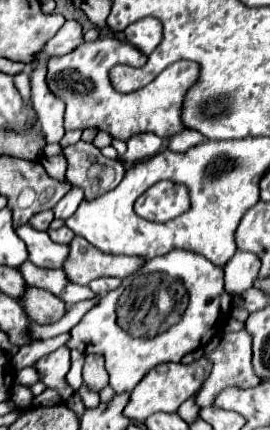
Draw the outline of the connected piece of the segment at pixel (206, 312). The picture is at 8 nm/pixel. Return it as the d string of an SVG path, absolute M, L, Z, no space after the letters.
M183 249L171 251L169 257L171 257L171 275L183 279L183 287L187 289L189 297L187 309L183 311L181 319L175 325L171 325L165 331L159 331L155 337L131 337L117 325L115 309L101 309L101 305L95 305L69 333L71 335L71 339L67 341L69 349L77 349L81 353L99 353L105 357L107 371L111 369L109 385L113 387L115 393L125 393L125 391L129 393L133 385L141 381L141 375L145 375L159 363L169 363L169 361L179 363L187 353L203 347L205 341L211 341L213 335L221 331L225 319L229 317L233 297L229 297L229 293L225 293L223 289L221 267L213 265L199 253Z

